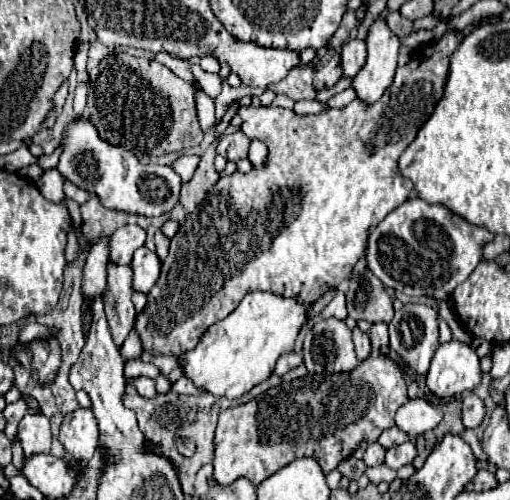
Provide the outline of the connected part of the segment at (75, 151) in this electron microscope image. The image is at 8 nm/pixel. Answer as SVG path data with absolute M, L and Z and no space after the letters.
M87 116L75 118L65 126L61 138L61 156L57 170L65 180L75 184L77 188L97 196L105 208L143 214L143 216L159 216L169 212L179 200L181 178L173 172L171 166L159 164L141 164L139 158L107 140L101 140L101 134L91 124Z

